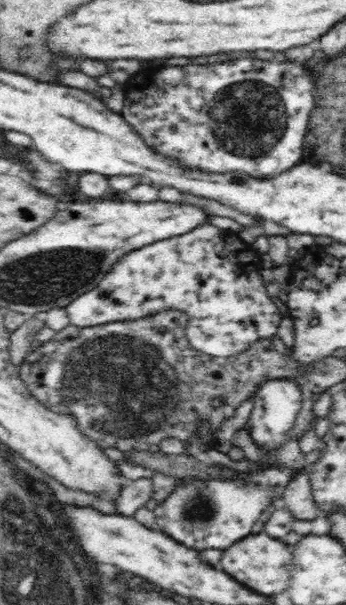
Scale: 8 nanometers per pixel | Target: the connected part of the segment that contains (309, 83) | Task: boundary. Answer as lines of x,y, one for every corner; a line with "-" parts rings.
242,58
224,64
208,64
208,66
166,66
160,69
149,69
131,77
123,86
126,96
121,116
126,123
140,135
148,146
156,152
179,162
183,168
203,170
208,174
226,174
226,172
241,172
250,174
252,178
272,178
284,170
290,170
302,160
304,154
304,140
307,137
312,109
317,108
317,82
315,72
307,72
298,64
292,62
278,62
276,60
254,60

